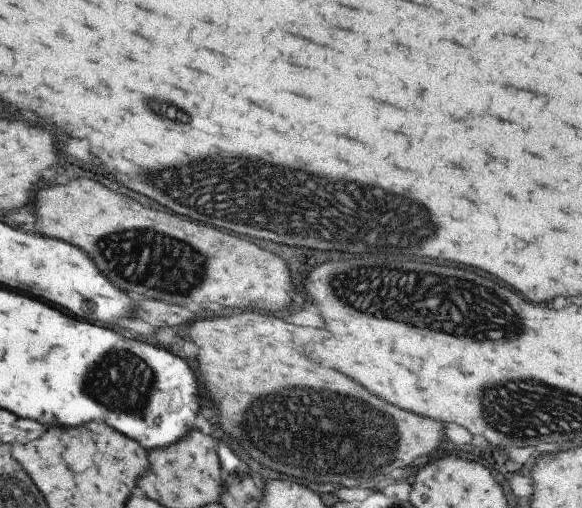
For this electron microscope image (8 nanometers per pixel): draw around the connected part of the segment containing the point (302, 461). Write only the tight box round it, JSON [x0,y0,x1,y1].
[186,310,444,488]

